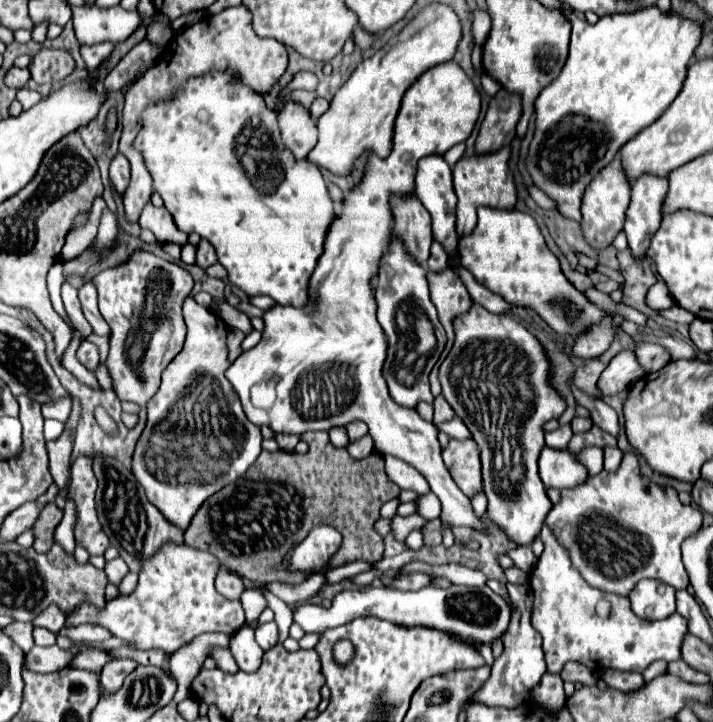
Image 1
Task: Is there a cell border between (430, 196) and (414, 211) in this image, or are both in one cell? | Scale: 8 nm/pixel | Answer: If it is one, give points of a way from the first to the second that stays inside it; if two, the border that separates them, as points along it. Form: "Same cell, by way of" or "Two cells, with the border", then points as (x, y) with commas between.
Two cells, with the border (414, 193), (416, 194), (416, 197), (419, 200), (421, 200), (421, 202), (425, 205), (426, 211), (429, 211), (430, 217), (432, 218), (434, 241)

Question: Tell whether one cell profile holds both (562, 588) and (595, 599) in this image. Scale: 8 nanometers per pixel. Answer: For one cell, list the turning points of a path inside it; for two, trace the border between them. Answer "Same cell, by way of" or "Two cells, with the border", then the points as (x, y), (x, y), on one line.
Same cell, by way of (578, 591)

